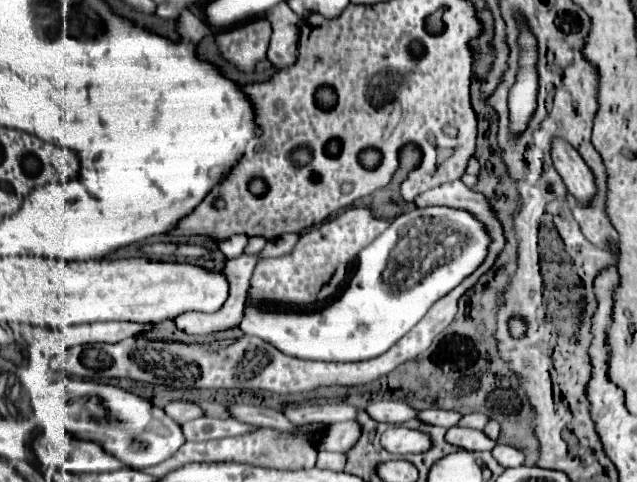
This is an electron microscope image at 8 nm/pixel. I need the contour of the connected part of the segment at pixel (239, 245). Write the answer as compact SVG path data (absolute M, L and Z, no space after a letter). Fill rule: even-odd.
M237 234L232 238L228 238L228 240L218 243L218 248L224 252L226 258L238 258L244 252L246 242L248 242L248 238L245 235Z

